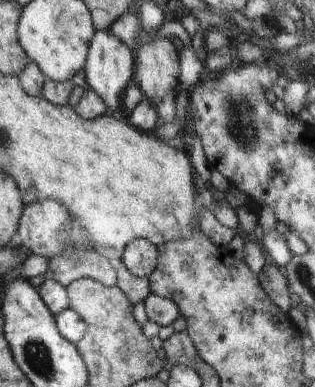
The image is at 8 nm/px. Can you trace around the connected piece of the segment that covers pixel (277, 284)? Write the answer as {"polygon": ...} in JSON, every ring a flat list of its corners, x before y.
{"polygon":[[265,263,258,275,258,279,272,303,275,303,283,312,288,312,291,308,291,292,289,291,285,273,282,273,280,268,277,264]]}

